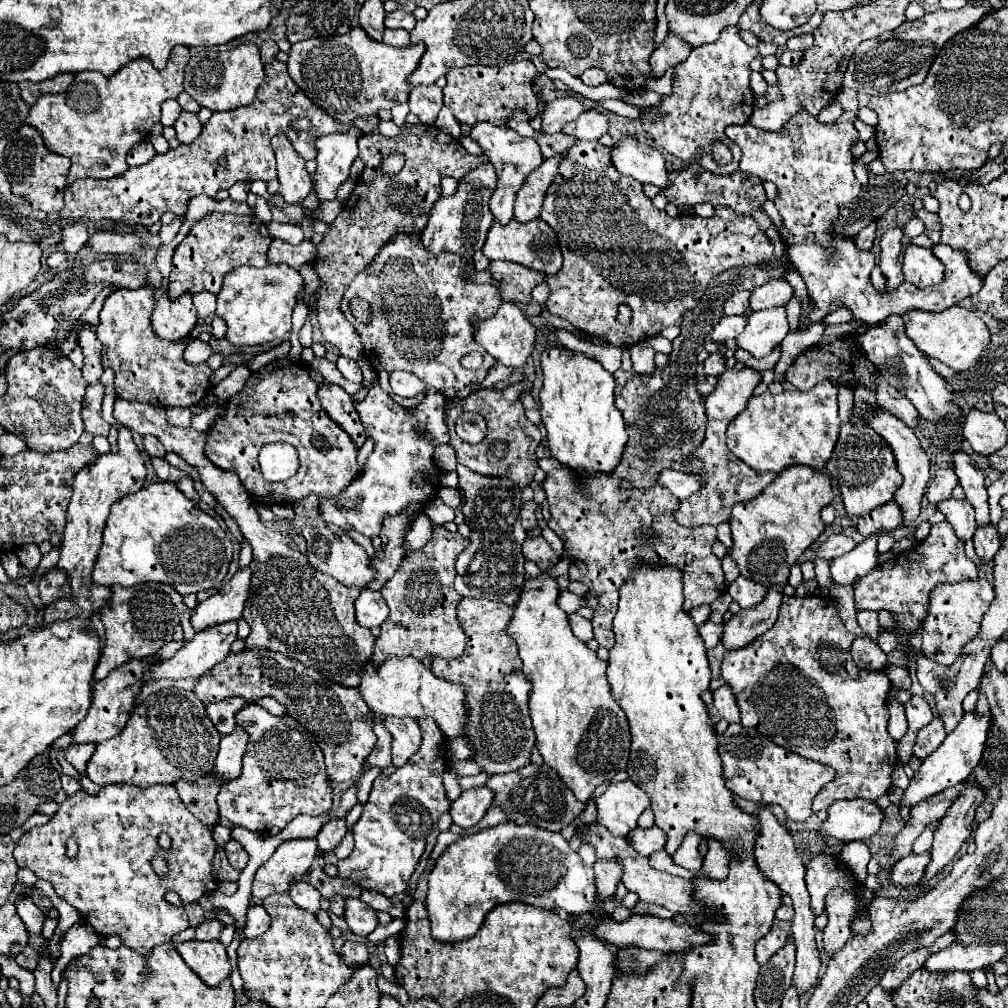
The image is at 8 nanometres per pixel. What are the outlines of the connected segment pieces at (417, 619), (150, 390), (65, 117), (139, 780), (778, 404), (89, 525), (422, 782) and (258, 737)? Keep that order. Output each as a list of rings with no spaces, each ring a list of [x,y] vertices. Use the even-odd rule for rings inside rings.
[[[434,525],[430,541],[414,553],[408,553],[400,563],[396,575],[382,587],[382,597],[390,607],[388,619],[382,623],[382,633],[376,639],[372,659],[376,665],[384,663],[390,655],[396,657],[416,657],[424,659],[456,659],[464,651],[464,631],[460,629],[456,607],[460,603],[460,595],[452,589],[456,571],[454,561],[468,545],[460,533],[450,533],[442,525]]]
[[[150,285],[134,291],[118,289],[106,297],[100,313],[100,325],[96,327],[96,335],[104,345],[102,365],[114,369],[114,387],[120,399],[136,399],[164,409],[198,405],[210,391],[212,369],[206,363],[190,367],[182,359],[182,343],[160,341],[150,323],[152,309],[154,289]]]
[[[174,47],[166,69],[156,69],[148,59],[136,59],[124,65],[112,77],[96,71],[76,73],[72,85],[58,95],[44,95],[30,107],[26,123],[38,129],[46,149],[64,155],[72,161],[68,183],[82,177],[110,179],[128,169],[126,155],[136,145],[148,139],[154,123],[160,121],[160,105],[166,99],[176,99],[184,87],[184,67],[190,61],[188,47]]]
[[[152,693],[132,711],[120,735],[96,745],[88,763],[88,777],[102,787],[110,783],[128,783],[140,789],[156,783],[176,783],[178,779],[196,781],[214,769],[218,743],[220,733],[212,725],[204,703],[194,693]]]
[[[820,381],[810,391],[784,391],[772,395],[766,391],[760,397],[750,397],[746,409],[740,411],[728,425],[728,449],[756,471],[780,473],[790,465],[808,465],[824,469],[838,441],[838,385]]]
[[[119,425],[118,430],[118,451],[108,453],[108,455],[98,455],[94,465],[88,465],[76,475],[74,481],[74,495],[68,505],[68,515],[66,515],[66,529],[64,529],[64,539],[60,547],[60,561],[58,569],[66,571],[68,583],[70,583],[70,595],[66,599],[58,599],[56,603],[48,605],[44,609],[44,625],[52,625],[58,619],[90,619],[94,613],[98,613],[104,605],[108,605],[110,599],[110,587],[100,587],[92,585],[90,573],[96,563],[98,549],[102,545],[102,531],[106,525],[106,519],[110,515],[112,503],[116,503],[120,497],[128,493],[136,493],[144,485],[146,477],[146,465],[136,449],[136,443],[132,438],[131,431]]]
[[[420,717],[418,725],[422,731],[420,749],[404,767],[374,781],[362,817],[354,825],[356,847],[350,857],[338,863],[340,877],[352,879],[362,889],[374,889],[386,897],[396,897],[406,891],[410,875],[426,849],[428,835],[436,829],[440,815],[450,809],[442,784],[442,775],[449,763],[446,736],[430,717]]]
[[[250,703],[236,715],[236,721],[240,723],[240,727],[244,727],[250,741],[248,741],[248,749],[242,759],[242,763],[244,763],[242,775],[236,781],[230,781],[224,787],[220,787],[218,801],[216,801],[220,817],[226,817],[232,825],[240,825],[250,831],[266,833],[272,827],[284,829],[296,815],[322,815],[322,813],[330,811],[332,785],[326,775],[322,749],[318,747],[314,737],[294,717],[290,717],[290,715],[276,717],[276,715],[268,713],[264,707]]]

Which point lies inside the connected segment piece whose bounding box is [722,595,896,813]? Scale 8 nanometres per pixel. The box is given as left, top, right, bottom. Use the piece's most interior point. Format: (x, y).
(797, 684)

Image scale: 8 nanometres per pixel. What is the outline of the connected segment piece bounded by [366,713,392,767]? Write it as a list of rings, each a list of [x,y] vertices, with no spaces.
[[[374,713],[374,725],[372,725],[378,741],[372,749],[372,753],[368,755],[368,763],[370,765],[376,765],[376,767],[388,767],[392,763],[390,759],[390,741],[392,741],[392,735],[388,733],[388,729],[384,727],[384,721],[382,721],[382,715],[376,715]]]

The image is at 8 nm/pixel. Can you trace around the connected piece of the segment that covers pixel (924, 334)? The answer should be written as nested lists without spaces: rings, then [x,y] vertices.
[[[954,305],[940,313],[912,309],[902,315],[902,321],[906,327],[906,337],[912,339],[920,351],[924,351],[928,357],[946,363],[954,371],[966,371],[972,365],[976,365],[982,351],[990,343],[990,331],[986,323],[974,311],[960,305]]]

